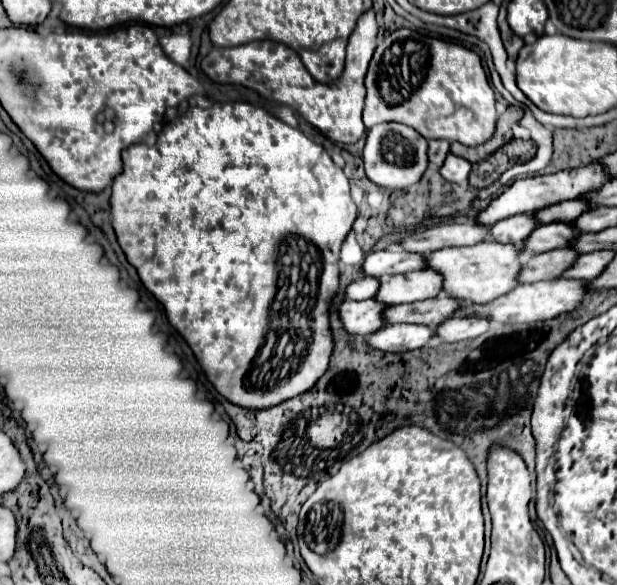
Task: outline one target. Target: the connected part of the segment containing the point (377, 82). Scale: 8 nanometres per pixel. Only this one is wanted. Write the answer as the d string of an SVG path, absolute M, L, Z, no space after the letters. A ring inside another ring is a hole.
M398 29L376 47L366 73L364 125L398 122L416 129L424 139L460 141L468 147L482 145L494 133L496 107L480 57L456 43ZM392 95L400 95L400 101Z

